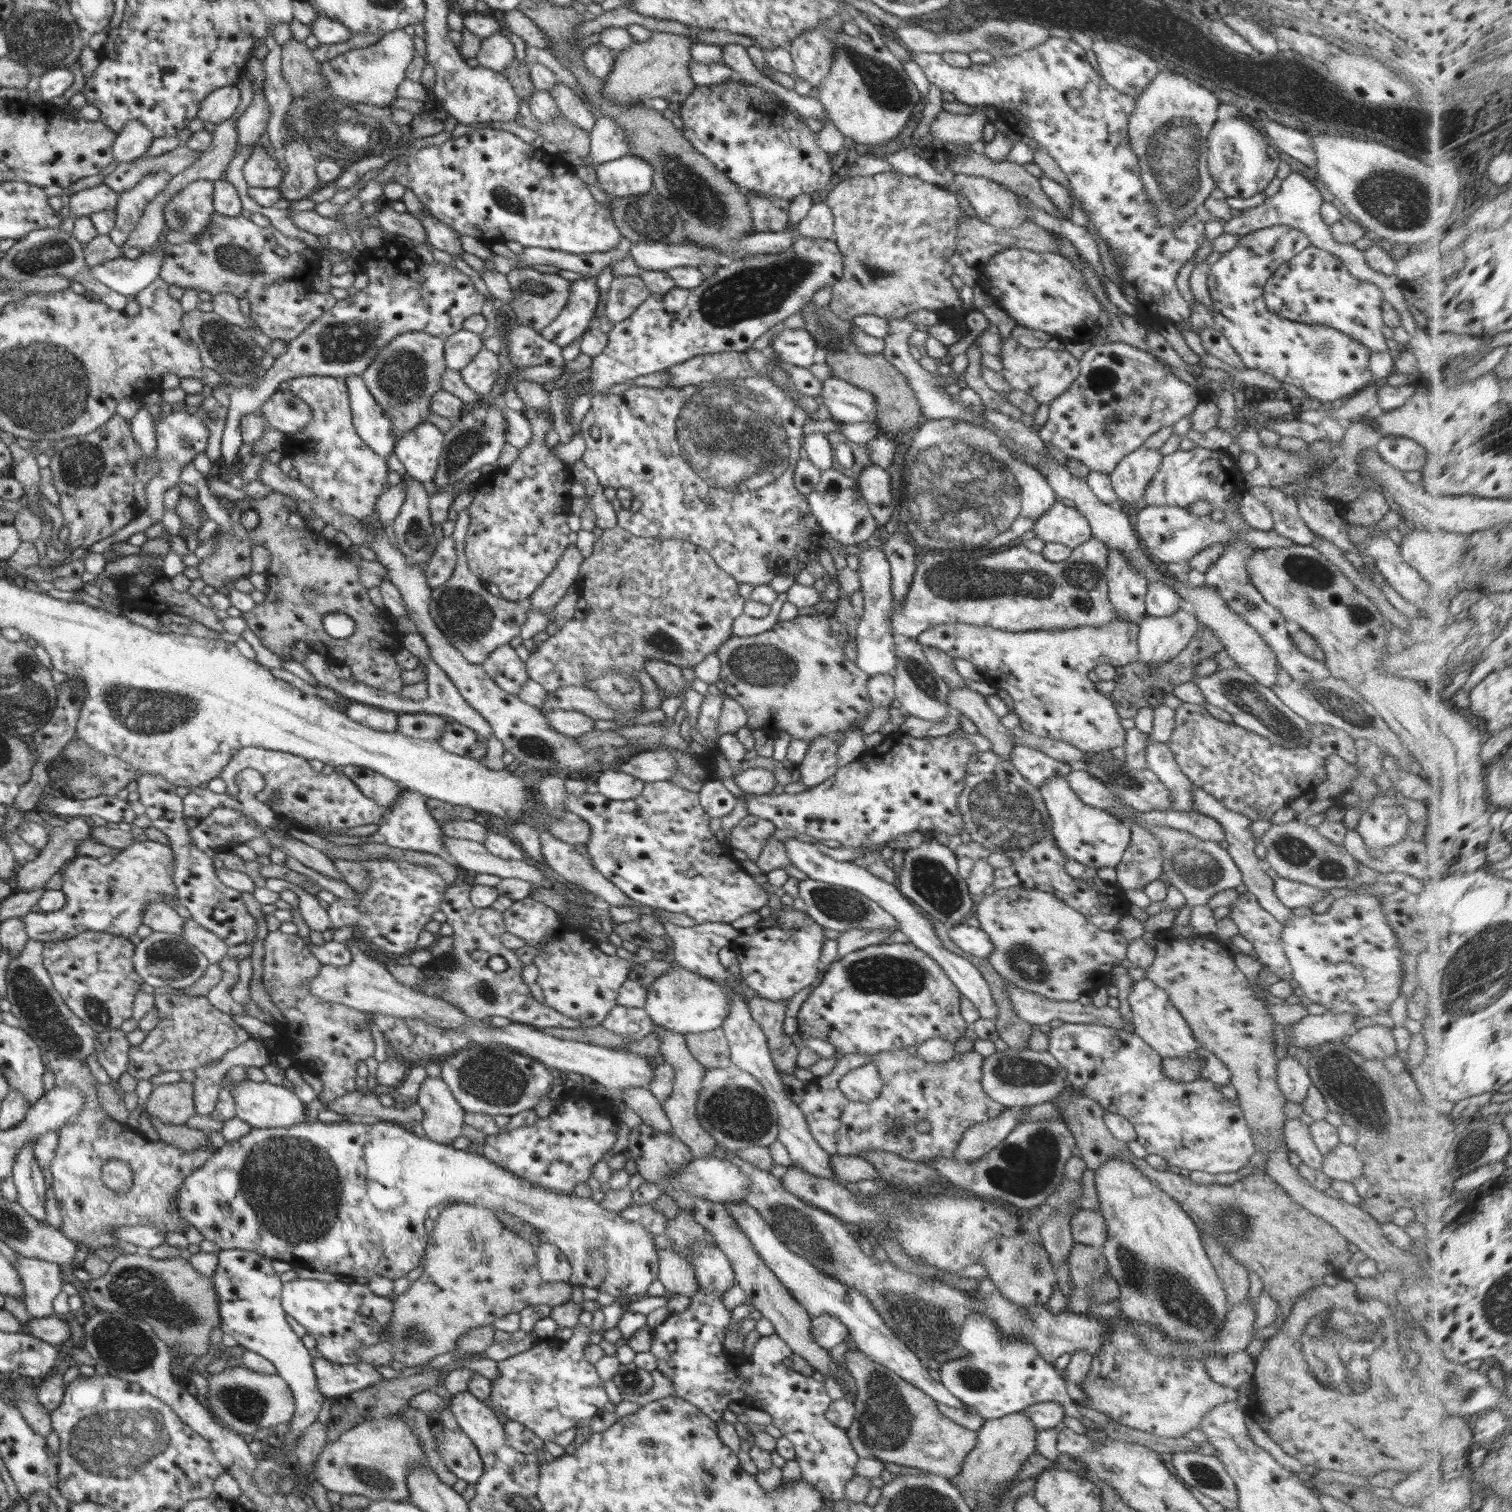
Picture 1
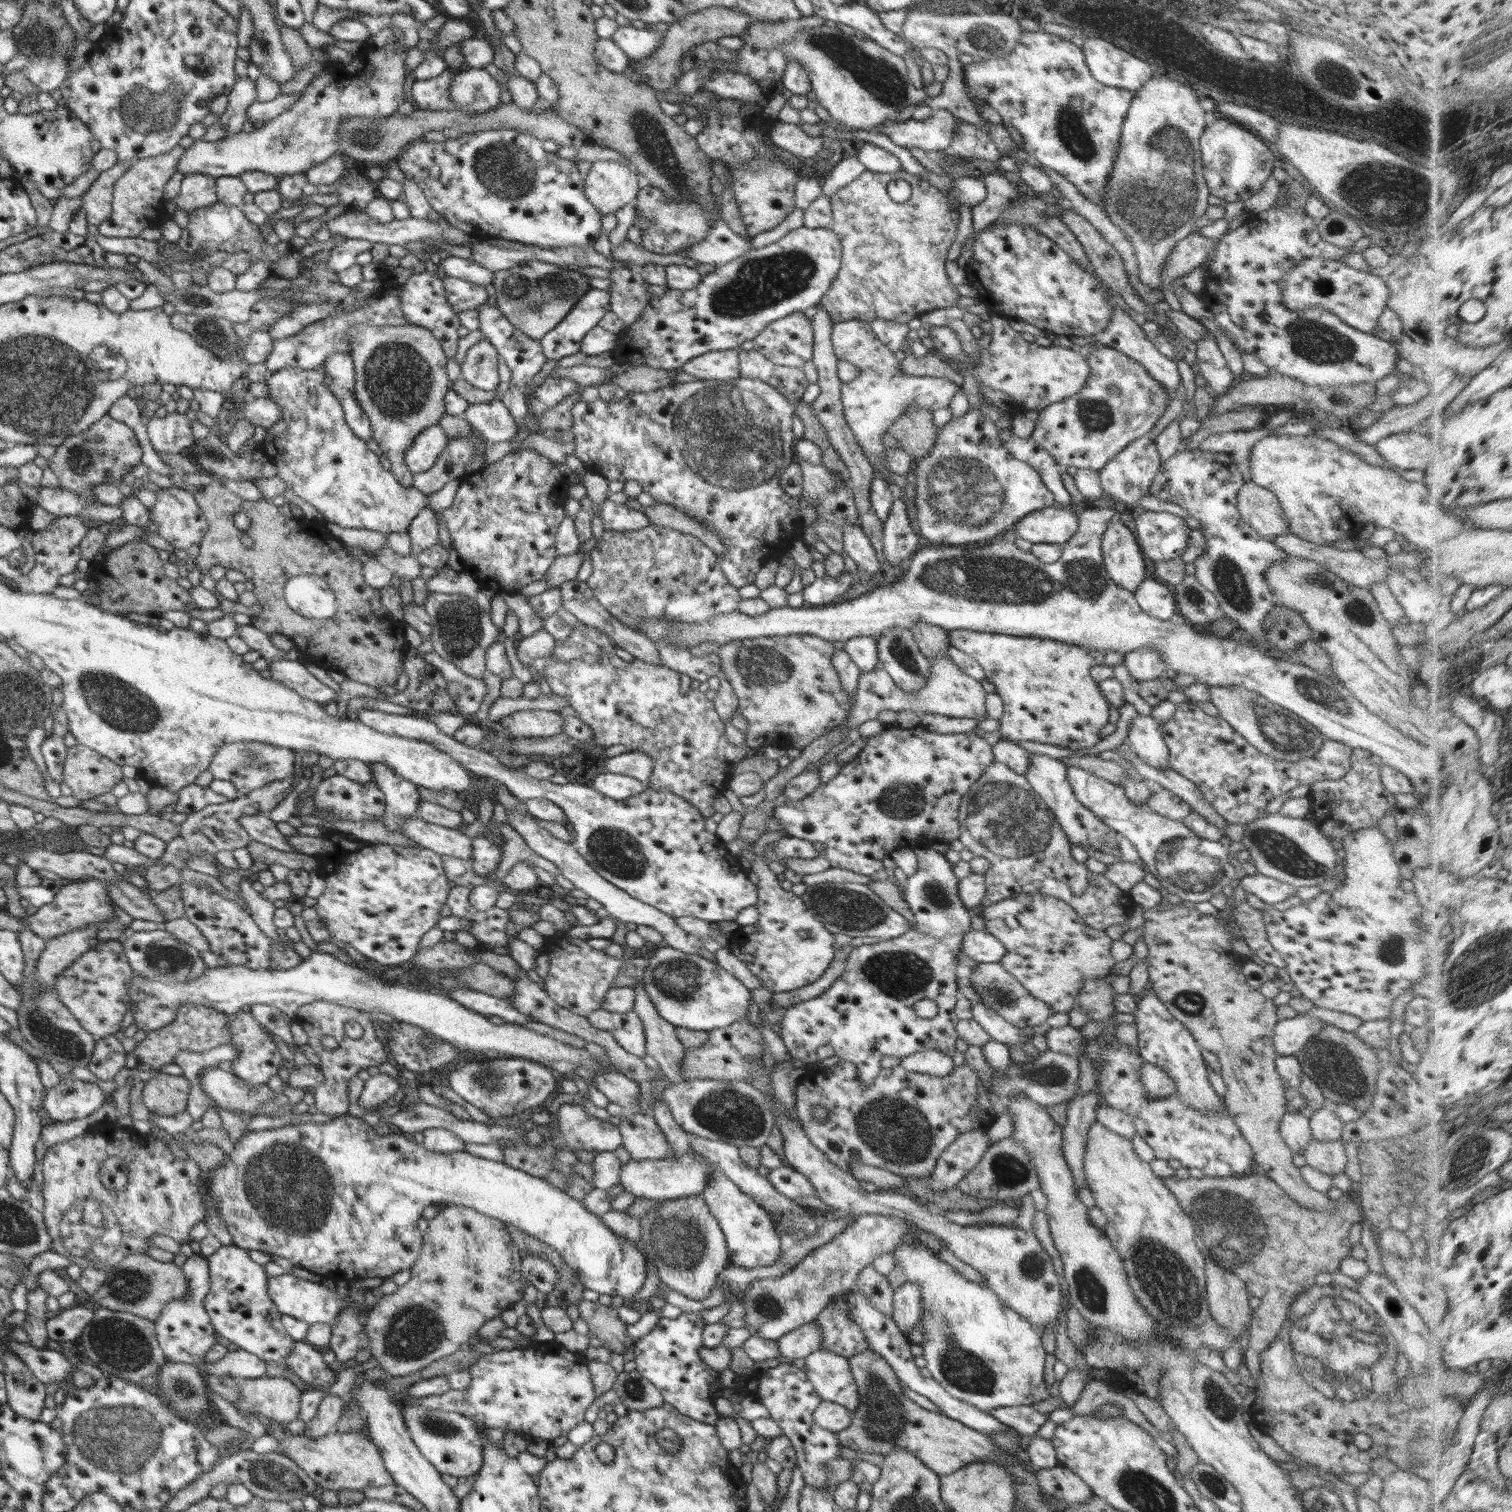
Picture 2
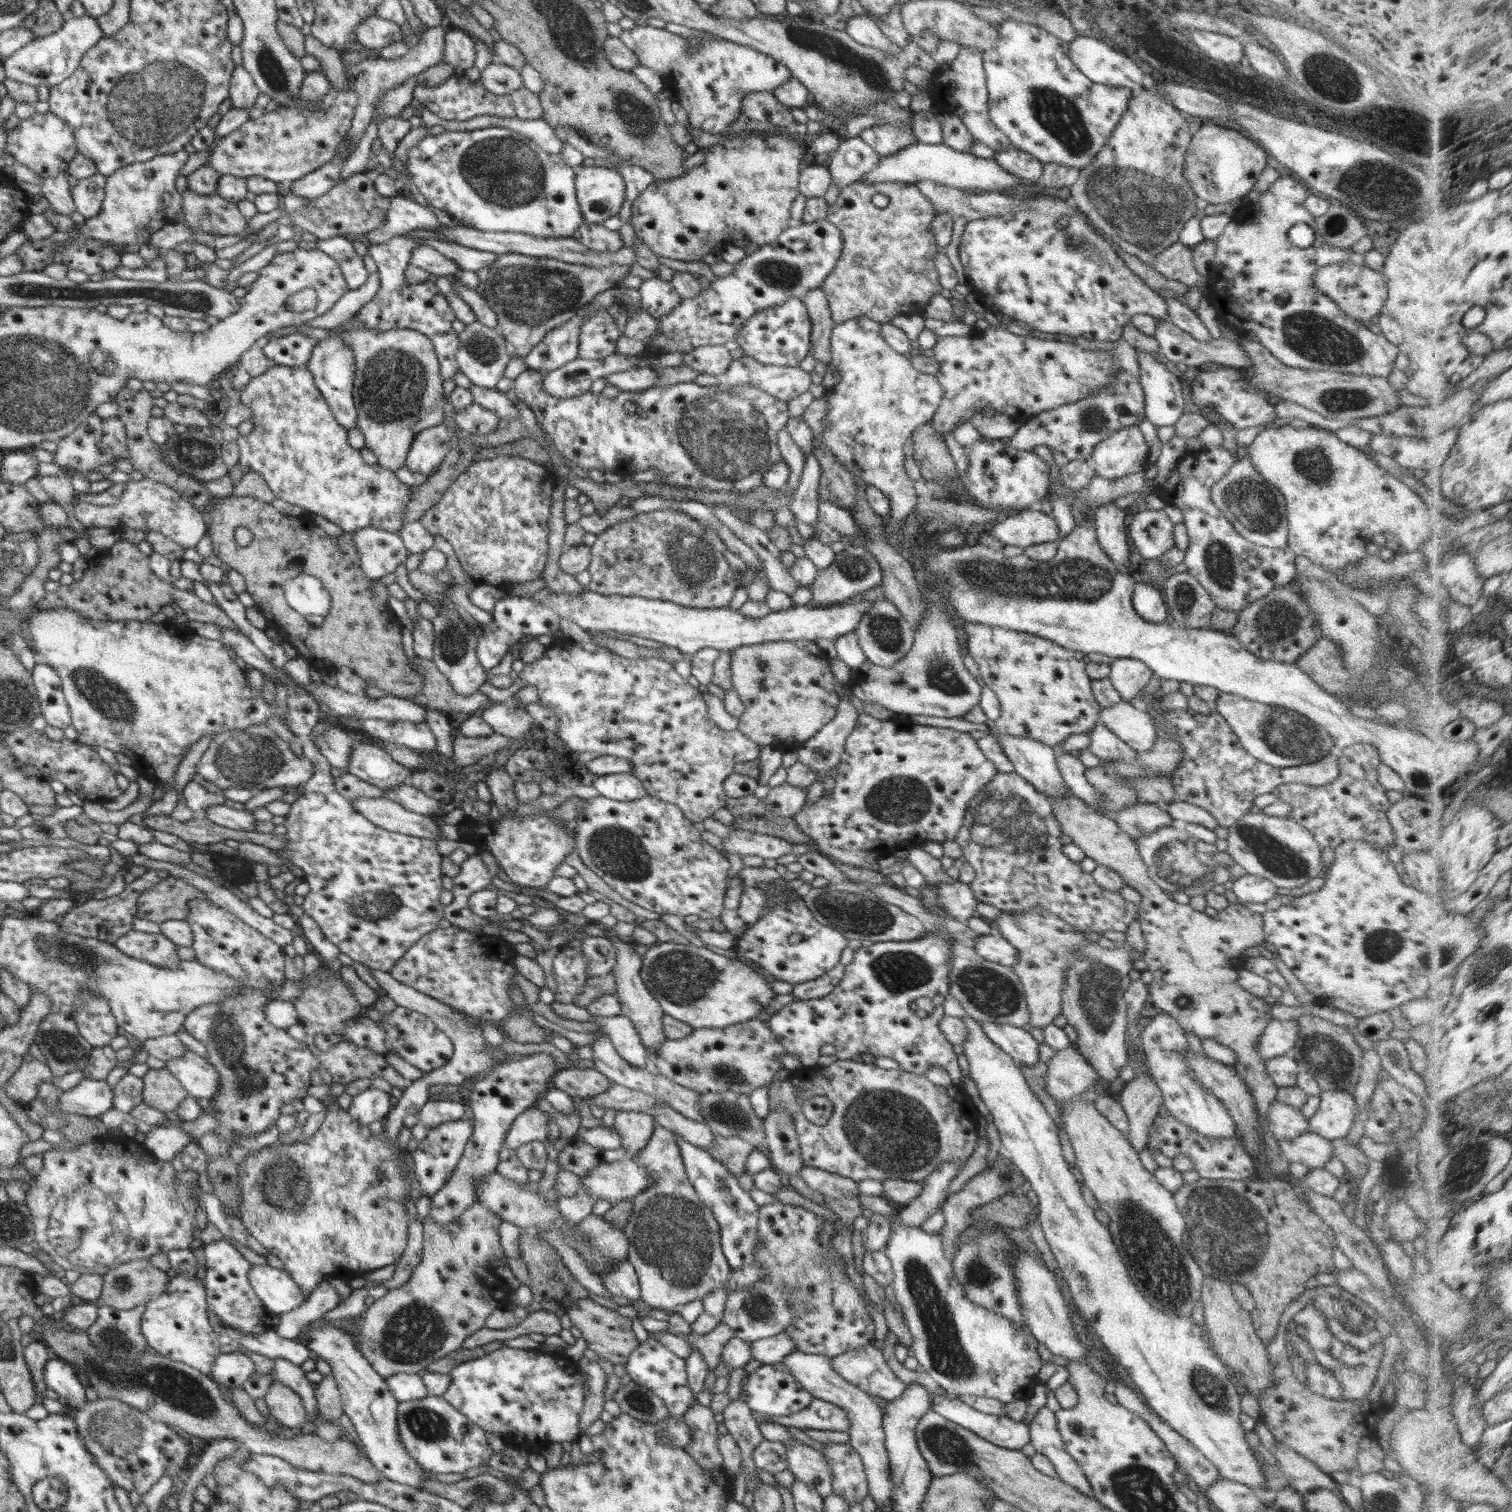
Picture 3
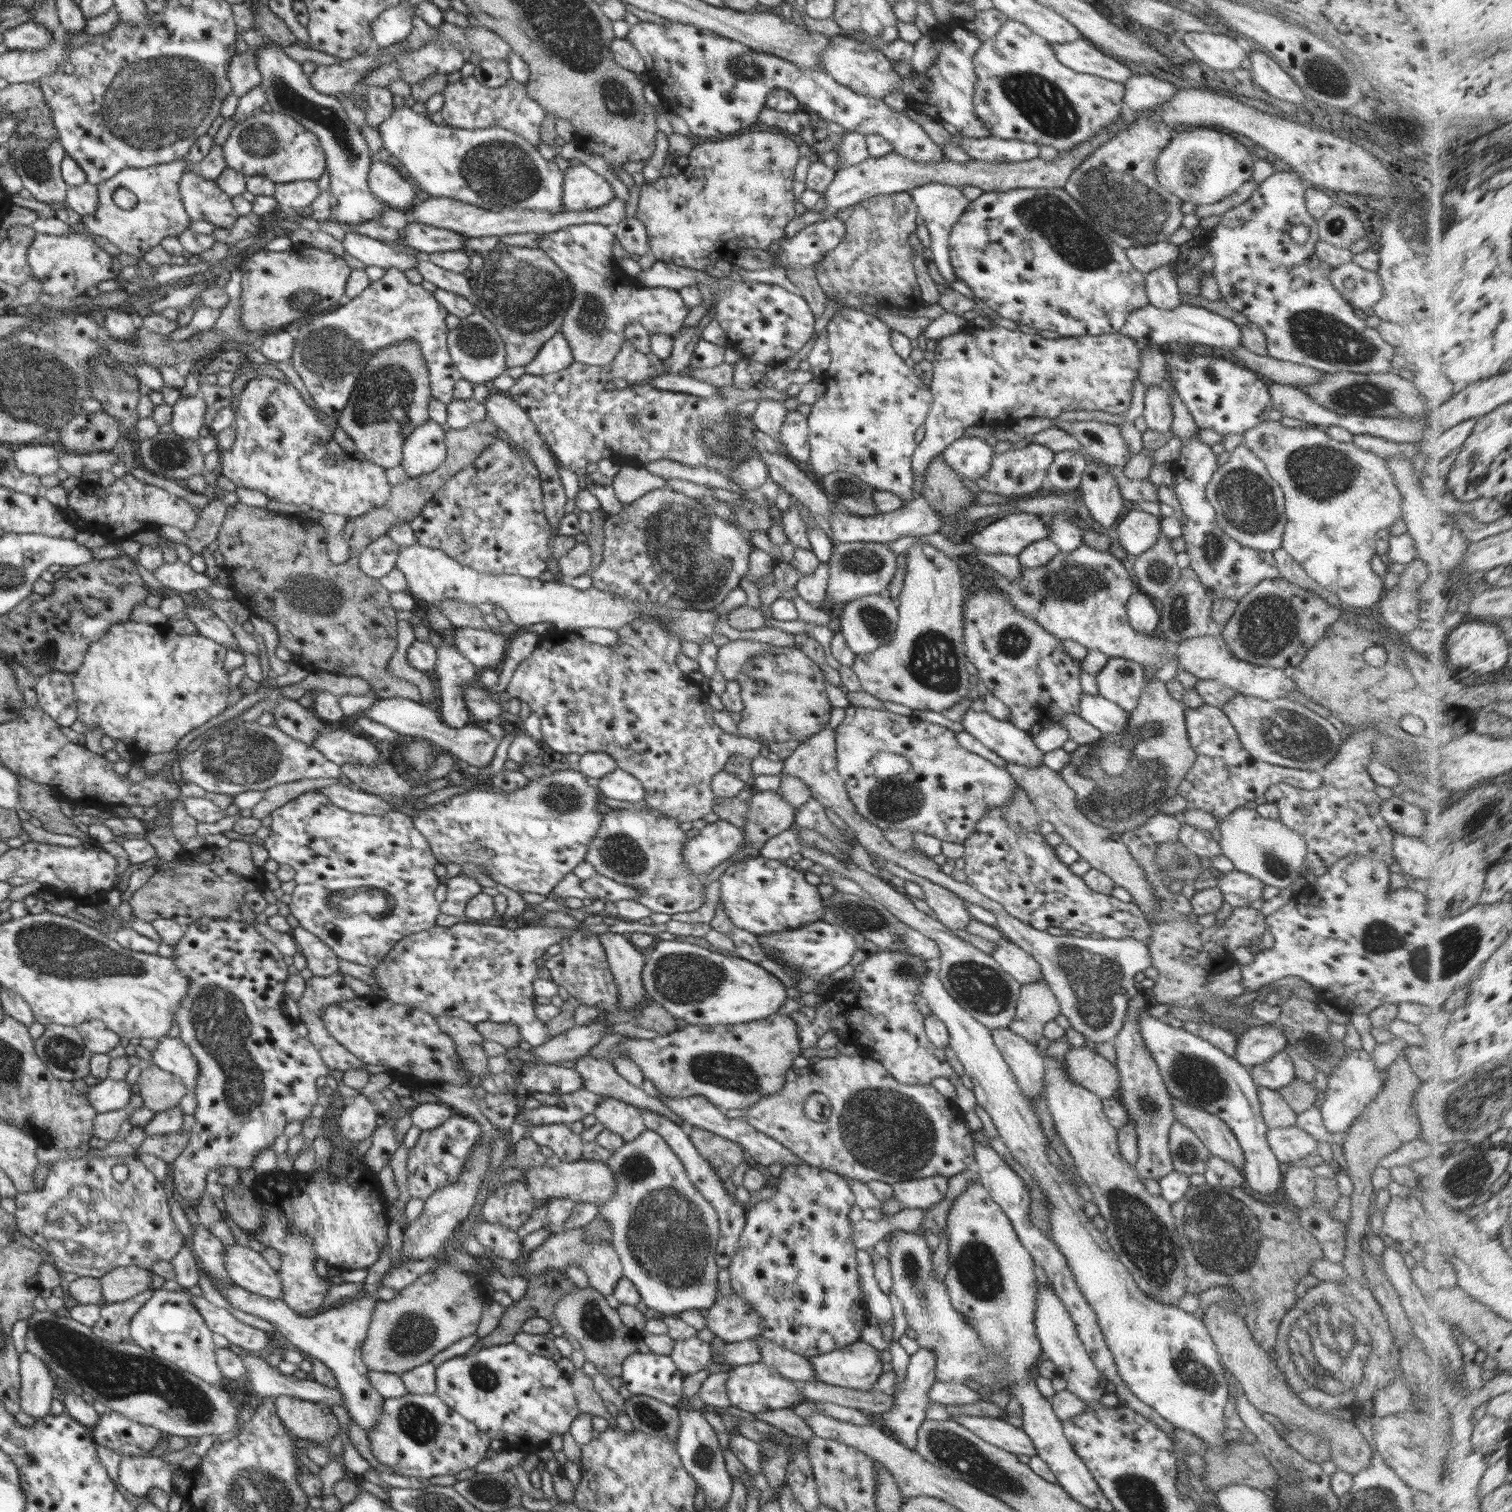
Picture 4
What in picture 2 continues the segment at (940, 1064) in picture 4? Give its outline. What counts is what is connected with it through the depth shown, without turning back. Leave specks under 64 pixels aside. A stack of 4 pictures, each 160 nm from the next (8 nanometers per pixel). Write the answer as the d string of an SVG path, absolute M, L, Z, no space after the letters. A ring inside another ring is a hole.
M923 844L922 846L914 846L912 848L916 853L916 859L918 860L918 870L914 872L913 876L906 878L903 886L900 887L900 892L903 895L903 900L908 904L910 911L914 914L916 920L916 927L914 930L908 931L904 935L896 936L895 939L880 940L874 944L857 943L854 950L848 955L845 970L842 976L832 984L828 991L820 993L817 997L812 997L810 1000L805 1000L798 1004L794 1004L784 1009L784 1017L778 1024L782 1028L781 1039L783 1040L789 1054L793 1059L801 1060L807 1068L813 1066L818 1061L816 1049L818 1046L831 1046L834 1049L835 1055L839 1056L840 1059L855 1064L856 1068L856 1081L857 1084L872 1084L876 1078L877 1073L882 1069L879 1066L879 1062L884 1056L896 1056L896 1058L904 1058L905 1056L922 1052L923 1050L934 1049L952 1056L953 1052L956 1051L956 1039L959 1037L956 1032L955 1024L959 1021L954 1013L954 1005L957 1001L959 991L957 989L957 977L956 968L958 965L957 956L962 953L962 939L963 936L971 929L970 913L964 908L960 896L958 896L958 878L954 875L953 864L950 864L944 855L936 850L932 850L929 844ZM923 998L929 998L934 1000L938 1005L938 1014L931 1019L921 1019L920 1016L914 1012L914 1004L918 1000Z

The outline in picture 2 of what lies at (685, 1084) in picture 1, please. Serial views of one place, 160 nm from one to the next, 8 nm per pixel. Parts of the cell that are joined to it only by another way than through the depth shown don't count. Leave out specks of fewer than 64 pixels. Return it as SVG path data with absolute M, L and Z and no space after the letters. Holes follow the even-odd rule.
M643 983L632 987L636 995L634 1008L643 1022L646 1052L660 1066L669 1084L681 1083L685 1046L678 1040L675 1026L664 1020L649 999Z

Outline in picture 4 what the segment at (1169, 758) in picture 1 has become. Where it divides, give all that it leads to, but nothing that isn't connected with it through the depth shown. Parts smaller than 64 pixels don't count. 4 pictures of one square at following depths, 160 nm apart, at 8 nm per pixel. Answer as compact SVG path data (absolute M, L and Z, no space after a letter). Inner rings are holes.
M1083 692L1080 701L1080 715L1086 722L1095 726L1100 732L1118 735L1125 732L1129 713L1123 711L1114 702L1102 695Z

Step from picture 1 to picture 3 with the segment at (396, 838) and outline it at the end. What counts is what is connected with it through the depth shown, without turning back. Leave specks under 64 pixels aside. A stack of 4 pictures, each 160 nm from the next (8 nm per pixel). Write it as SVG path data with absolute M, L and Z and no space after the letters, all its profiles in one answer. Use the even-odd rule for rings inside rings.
M363 740L352 749L349 773L384 791L409 782L413 770L398 764L378 744L367 744Z

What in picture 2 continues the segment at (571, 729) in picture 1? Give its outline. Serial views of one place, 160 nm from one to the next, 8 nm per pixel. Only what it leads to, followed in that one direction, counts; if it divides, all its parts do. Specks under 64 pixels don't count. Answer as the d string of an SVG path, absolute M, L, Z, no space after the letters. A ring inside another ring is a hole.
M521 710L499 722L514 737L549 737L563 732L563 716L548 710Z

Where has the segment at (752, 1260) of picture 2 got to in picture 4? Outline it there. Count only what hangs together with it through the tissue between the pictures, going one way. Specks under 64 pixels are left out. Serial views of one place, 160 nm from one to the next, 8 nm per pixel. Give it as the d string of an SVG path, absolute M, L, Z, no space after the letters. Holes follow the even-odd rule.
M637 1110L640 1112L641 1120L644 1120L644 1126L646 1129L657 1132L668 1143L668 1146L674 1151L674 1154L678 1156L680 1162L682 1162L684 1170L688 1175L688 1178L692 1181L692 1184L703 1194L705 1199L715 1208L719 1218L719 1237L717 1240L716 1249L716 1262L719 1268L726 1268L731 1263L732 1257L736 1255L736 1247L745 1227L746 1209L743 1204L738 1202L734 1194L728 1194L723 1185L723 1180L715 1173L715 1168L708 1162L692 1144L689 1137L689 1132L684 1128L673 1124L672 1121L668 1121L666 1117L652 1113L652 1110Z

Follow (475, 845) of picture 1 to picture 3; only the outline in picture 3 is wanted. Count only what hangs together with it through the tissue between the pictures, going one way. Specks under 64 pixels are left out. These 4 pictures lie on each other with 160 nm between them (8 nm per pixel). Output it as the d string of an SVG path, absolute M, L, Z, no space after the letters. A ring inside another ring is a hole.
M359 796L350 802L362 816L386 831L418 838L430 838L436 843L442 840L440 826L433 819L406 810L401 804L384 796L380 798Z

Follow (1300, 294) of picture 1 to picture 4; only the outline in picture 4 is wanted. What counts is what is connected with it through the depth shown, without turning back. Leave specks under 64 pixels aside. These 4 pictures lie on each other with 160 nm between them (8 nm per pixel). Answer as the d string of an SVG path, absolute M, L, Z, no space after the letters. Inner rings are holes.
M1354 261L1334 267L1329 272L1329 279L1340 296L1360 314L1366 308L1372 308L1383 295L1377 273L1360 268Z

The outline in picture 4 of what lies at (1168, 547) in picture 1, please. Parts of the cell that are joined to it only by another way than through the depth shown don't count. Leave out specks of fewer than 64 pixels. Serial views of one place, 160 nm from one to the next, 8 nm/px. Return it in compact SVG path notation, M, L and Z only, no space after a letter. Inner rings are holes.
M1132 509L1118 524L1115 536L1131 558L1146 552L1157 541L1161 522L1157 516Z

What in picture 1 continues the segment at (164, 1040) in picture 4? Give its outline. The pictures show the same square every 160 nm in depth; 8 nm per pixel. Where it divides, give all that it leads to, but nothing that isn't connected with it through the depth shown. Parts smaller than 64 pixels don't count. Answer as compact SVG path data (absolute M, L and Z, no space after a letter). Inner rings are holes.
M247 1078L231 1084L231 1093L235 1100L235 1116L251 1128L288 1128L307 1122L307 1104L298 1099L293 1090L282 1085L268 1081L255 1082Z

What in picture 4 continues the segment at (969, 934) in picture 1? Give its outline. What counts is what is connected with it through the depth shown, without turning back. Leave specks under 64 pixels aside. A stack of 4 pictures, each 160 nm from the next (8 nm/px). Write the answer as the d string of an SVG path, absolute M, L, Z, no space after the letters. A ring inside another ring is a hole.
M1002 938L996 942L991 955L1002 970L1012 976L1021 986L1044 980L1038 961L1022 947L1016 946L1008 939Z

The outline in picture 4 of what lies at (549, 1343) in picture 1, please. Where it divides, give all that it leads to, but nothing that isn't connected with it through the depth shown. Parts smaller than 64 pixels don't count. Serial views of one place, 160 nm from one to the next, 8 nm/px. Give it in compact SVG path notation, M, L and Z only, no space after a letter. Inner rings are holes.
M510 1342L506 1345L482 1348L474 1355L466 1354L446 1360L436 1367L435 1396L475 1424L491 1439L508 1442L514 1446L518 1444L534 1446L546 1442L554 1434L566 1434L570 1430L572 1421L581 1413L569 1382L568 1370L569 1367L564 1364L538 1354L531 1354L514 1342Z

